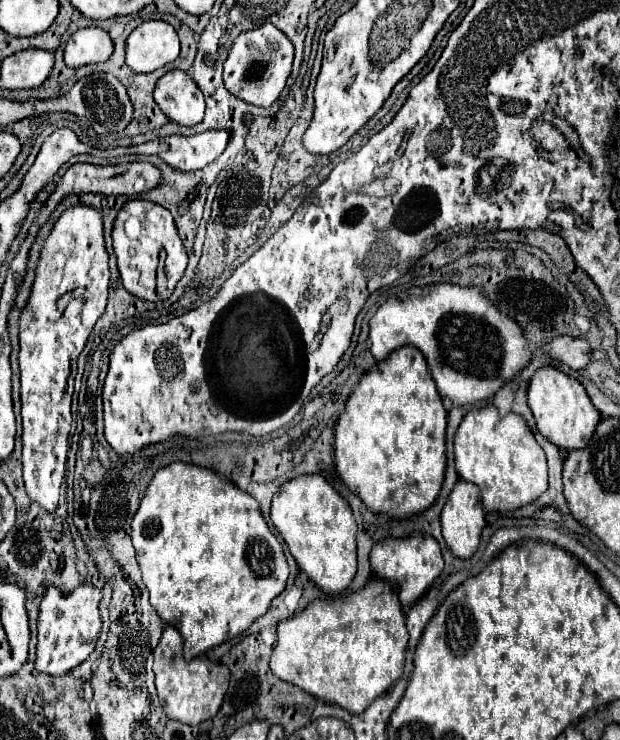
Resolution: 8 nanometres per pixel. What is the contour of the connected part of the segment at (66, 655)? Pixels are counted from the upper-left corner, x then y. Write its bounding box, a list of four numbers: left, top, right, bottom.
[36,586,102,676]

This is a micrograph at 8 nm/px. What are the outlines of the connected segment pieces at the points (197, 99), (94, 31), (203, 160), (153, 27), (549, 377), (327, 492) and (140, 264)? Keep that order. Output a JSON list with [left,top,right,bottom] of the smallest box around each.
[[154,70,204,126],[64,28,114,68],[120,130,228,172],[126,20,178,72],[528,366,602,452],[272,474,356,594],[112,198,188,302]]

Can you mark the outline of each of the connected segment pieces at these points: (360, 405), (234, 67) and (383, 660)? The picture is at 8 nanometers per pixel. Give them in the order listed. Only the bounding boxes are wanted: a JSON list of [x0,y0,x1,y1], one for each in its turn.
[[334,346,446,520],[224,24,292,108],[270,576,406,714]]

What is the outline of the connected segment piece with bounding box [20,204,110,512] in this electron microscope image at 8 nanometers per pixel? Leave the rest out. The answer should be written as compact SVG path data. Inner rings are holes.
M72 206L58 218L42 248L34 290L20 316L24 484L28 496L48 512L54 512L58 506L60 484L66 472L72 422L70 402L78 356L106 308L108 284L110 272L102 238L102 216L90 206ZM78 284L86 284L86 288Z

